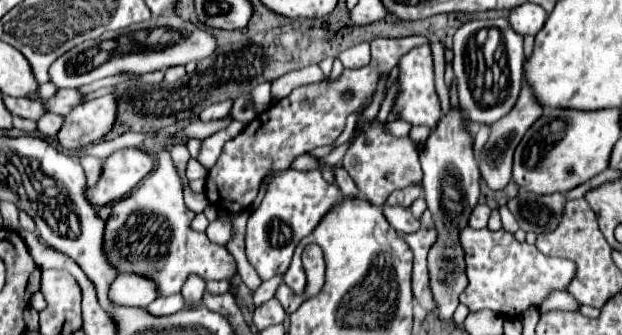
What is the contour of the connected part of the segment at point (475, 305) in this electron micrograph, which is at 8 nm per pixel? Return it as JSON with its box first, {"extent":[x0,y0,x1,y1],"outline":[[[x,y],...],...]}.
{"extent":[459,227,577,319],"outline":[[[465,227],[459,231],[459,243],[465,253],[467,287],[459,295],[459,301],[467,305],[471,313],[491,309],[507,319],[517,319],[529,307],[541,307],[549,293],[567,291],[577,269],[575,261],[561,257],[547,257],[539,253],[535,245],[519,243],[509,231],[489,231]]]}

